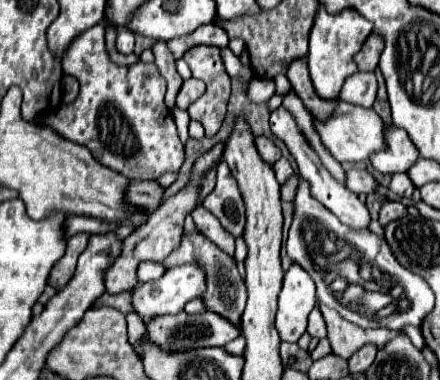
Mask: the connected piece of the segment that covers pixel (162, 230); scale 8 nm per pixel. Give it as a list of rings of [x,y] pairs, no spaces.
[[[218,142],[212,150],[202,154],[194,162],[194,168],[192,168],[192,174],[190,174],[190,182],[180,192],[170,196],[156,212],[152,212],[144,226],[140,226],[128,238],[122,240],[122,250],[120,250],[118,258],[114,258],[110,270],[104,272],[104,284],[106,284],[108,292],[116,294],[116,292],[134,290],[134,286],[138,284],[136,268],[138,268],[138,264],[142,260],[164,260],[168,254],[172,254],[172,250],[176,250],[176,246],[180,246],[180,238],[184,236],[184,218],[186,218],[188,212],[192,212],[198,206],[202,178],[210,168],[214,168],[222,160],[222,154],[224,154],[224,142]]]

